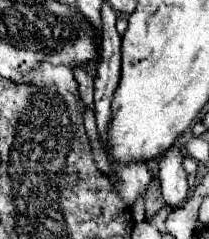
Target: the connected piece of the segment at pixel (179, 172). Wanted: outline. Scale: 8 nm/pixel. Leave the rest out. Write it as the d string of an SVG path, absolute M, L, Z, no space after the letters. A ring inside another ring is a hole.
M173 145L159 163L159 181L161 181L161 195L171 209L179 209L181 203L187 199L187 175L183 171L183 155L177 145Z

